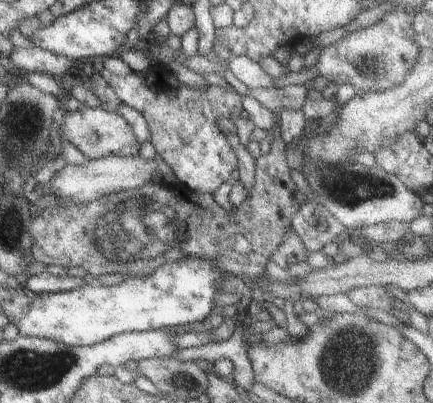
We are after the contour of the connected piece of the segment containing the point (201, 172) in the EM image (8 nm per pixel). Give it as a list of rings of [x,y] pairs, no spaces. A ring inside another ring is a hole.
[[[152,63],[146,71],[130,70],[121,76],[105,68],[99,69],[98,73],[113,89],[117,99],[141,113],[150,131],[154,153],[170,167],[179,183],[209,194],[230,179],[229,174],[236,168],[238,159],[215,122],[221,117],[244,116],[241,113],[242,97],[235,90],[211,84],[205,84],[201,89],[180,84],[162,63]]]

